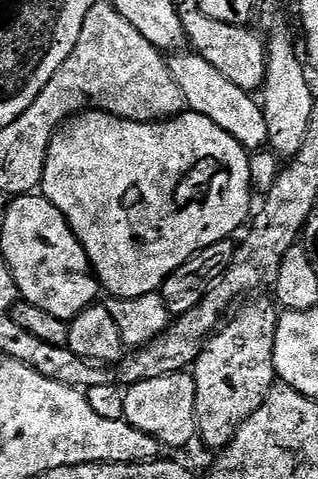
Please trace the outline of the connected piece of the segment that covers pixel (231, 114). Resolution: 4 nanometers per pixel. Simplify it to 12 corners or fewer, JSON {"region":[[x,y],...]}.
{"region":[[192,50],[168,57],[188,111],[246,152],[268,145],[264,107]]}

